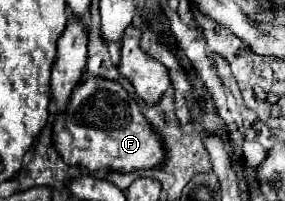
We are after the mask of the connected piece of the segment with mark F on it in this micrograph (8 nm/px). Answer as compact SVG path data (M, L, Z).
M87 77L73 89L67 109L57 113L52 135L54 147L63 157L63 161L67 165L83 167L89 173L95 173L95 171L129 173L135 169L149 169L149 167L161 165L165 157L159 137L151 131L151 123L147 123L147 119L141 115L141 109L135 103L135 99L117 81L109 81L103 77Z

